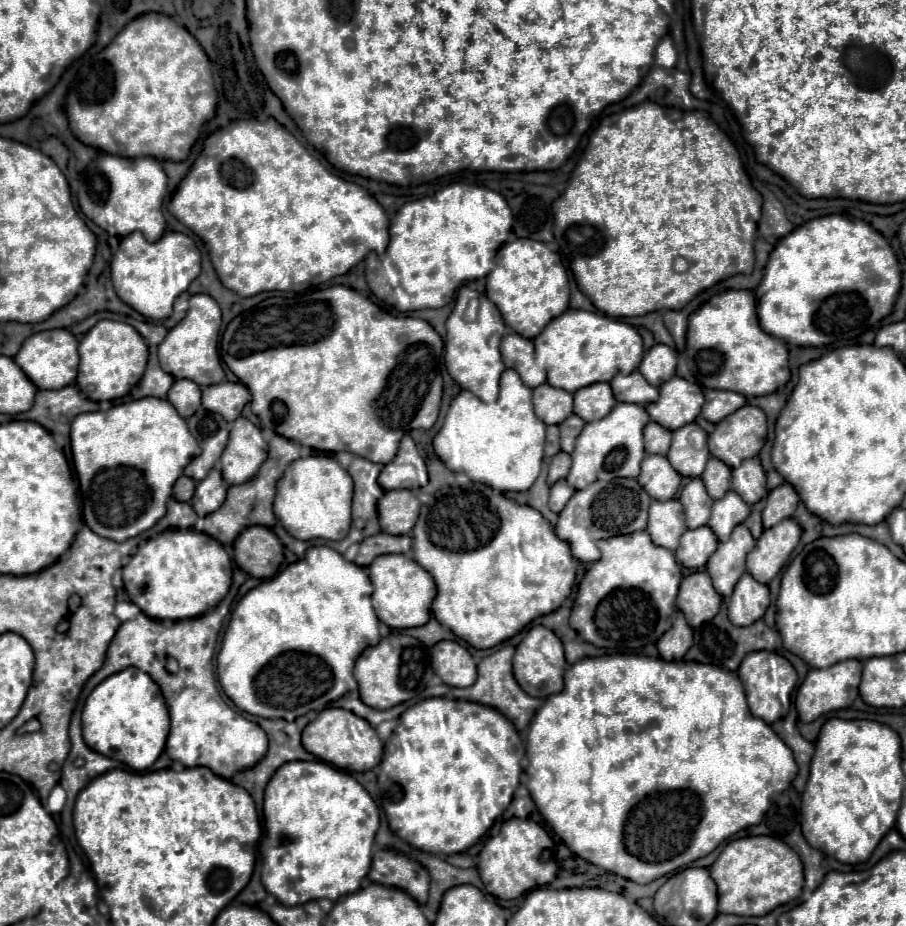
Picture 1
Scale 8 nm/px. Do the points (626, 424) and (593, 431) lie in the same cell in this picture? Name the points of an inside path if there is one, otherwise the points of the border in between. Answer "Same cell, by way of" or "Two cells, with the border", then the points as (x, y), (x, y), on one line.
Same cell, by way of (613, 430), (600, 428)

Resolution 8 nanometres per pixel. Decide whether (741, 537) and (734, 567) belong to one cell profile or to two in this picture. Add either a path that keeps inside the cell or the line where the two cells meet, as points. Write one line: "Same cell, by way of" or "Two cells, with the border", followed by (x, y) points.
Same cell, by way of (740, 552)

